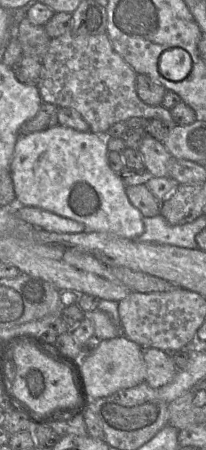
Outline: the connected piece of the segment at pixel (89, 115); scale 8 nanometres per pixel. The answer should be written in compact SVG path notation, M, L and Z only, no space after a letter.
M70 32L51 39L41 59L37 87L43 102L77 111L89 124L90 131L101 137L105 137L110 126L131 117L158 118L170 129L177 125L169 109L148 105L140 99L136 79L137 73L116 52L107 33L74 35Z

